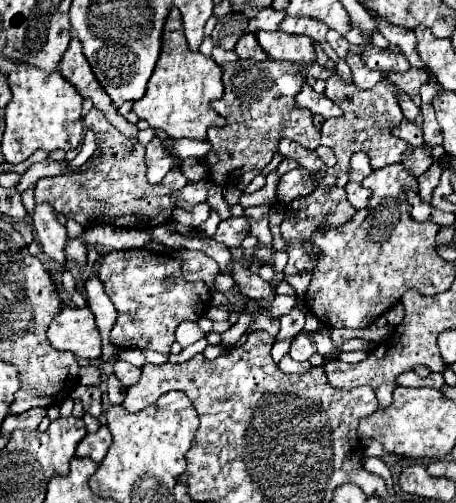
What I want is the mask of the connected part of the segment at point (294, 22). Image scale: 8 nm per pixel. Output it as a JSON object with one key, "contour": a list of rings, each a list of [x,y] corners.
{"contour":[[[286,16],[280,24],[280,30],[282,32],[288,32],[288,34],[304,34],[304,36],[310,36],[314,42],[318,42],[324,52],[330,56],[330,58],[338,58],[332,48],[328,46],[326,42],[326,32],[328,32],[328,26],[320,20],[312,20],[312,18],[294,18],[294,16]]]}

